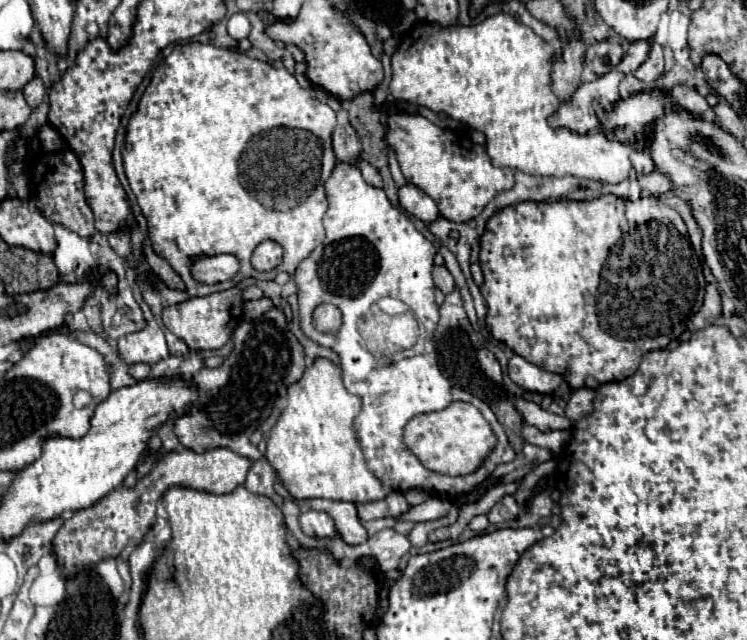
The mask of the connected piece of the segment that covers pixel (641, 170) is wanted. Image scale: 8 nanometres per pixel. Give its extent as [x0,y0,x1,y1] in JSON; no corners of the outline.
[631,150,655,174]

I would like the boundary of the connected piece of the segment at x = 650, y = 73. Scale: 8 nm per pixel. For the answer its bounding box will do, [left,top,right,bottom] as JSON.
[633,44,663,84]

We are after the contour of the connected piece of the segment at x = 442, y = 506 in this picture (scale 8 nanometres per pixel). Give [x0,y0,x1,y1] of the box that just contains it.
[401,496,449,522]

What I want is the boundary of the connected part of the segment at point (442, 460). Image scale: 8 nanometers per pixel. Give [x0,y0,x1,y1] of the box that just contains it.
[405,402,497,476]

